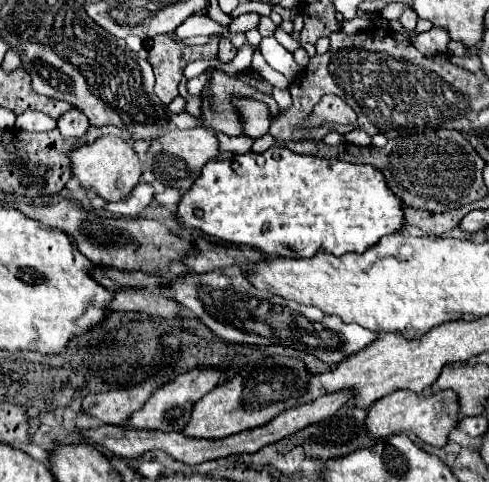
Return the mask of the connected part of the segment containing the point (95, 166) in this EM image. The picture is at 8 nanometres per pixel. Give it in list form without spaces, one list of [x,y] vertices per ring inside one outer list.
[[[101,137],[91,145],[83,145],[69,153],[71,171],[81,181],[85,189],[91,189],[95,195],[105,201],[121,201],[131,193],[131,189],[141,181],[141,161],[133,147],[119,137]]]

